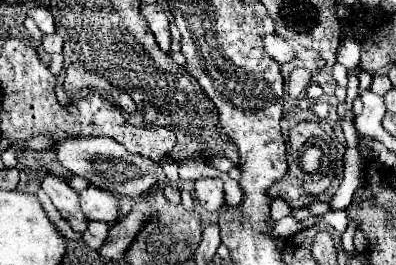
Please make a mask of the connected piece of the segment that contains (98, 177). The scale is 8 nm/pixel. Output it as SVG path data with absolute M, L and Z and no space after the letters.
M110 137L66 139L58 145L56 159L74 175L88 179L94 187L114 191L114 193L122 193L128 197L142 195L144 191L148 191L152 185L158 183L158 179L154 175L154 167L156 167L154 161L128 153L118 141L114 141Z

